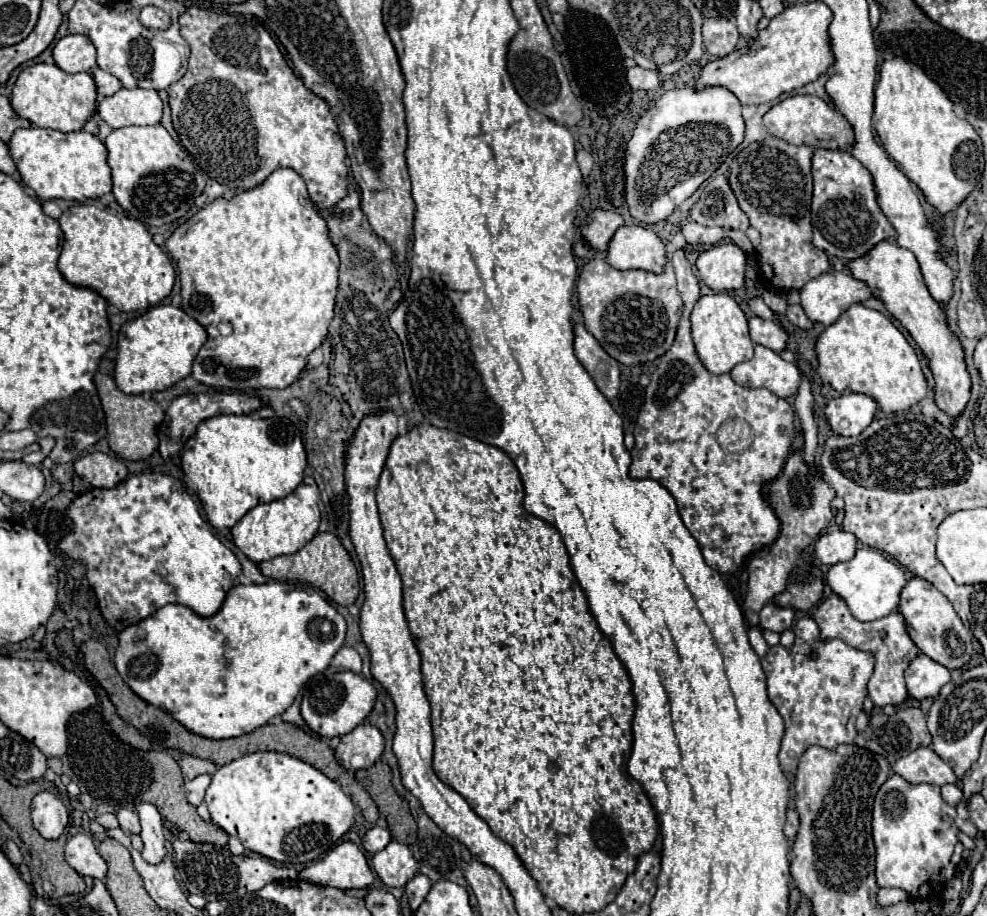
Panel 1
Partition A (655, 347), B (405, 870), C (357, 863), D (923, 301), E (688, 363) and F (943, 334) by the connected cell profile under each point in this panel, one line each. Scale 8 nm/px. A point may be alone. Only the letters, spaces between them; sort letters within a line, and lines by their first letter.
A
B
C
D F
E

